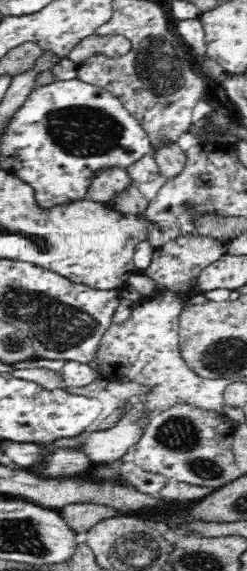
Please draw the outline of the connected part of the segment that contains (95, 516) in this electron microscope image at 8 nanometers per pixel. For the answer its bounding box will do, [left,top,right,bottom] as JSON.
[57,502,109,533]

